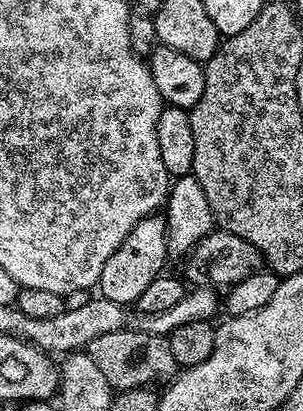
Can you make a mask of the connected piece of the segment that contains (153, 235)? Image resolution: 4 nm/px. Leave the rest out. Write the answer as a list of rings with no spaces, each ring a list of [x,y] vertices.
[[[150,215],[139,223],[135,223],[131,235],[127,235],[127,239],[123,239],[119,251],[115,251],[115,255],[111,255],[111,259],[107,259],[107,263],[103,263],[99,282],[100,296],[126,307],[137,302],[139,295],[143,295],[143,291],[147,291],[147,287],[151,287],[155,278],[162,276],[164,269],[161,268],[164,267],[165,261],[170,260],[167,247],[168,234],[169,230],[164,216]]]

